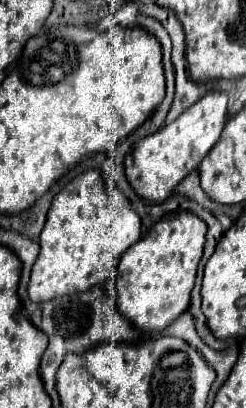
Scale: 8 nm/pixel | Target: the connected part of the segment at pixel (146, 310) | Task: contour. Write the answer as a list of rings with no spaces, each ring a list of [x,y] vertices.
[[[171,213],[153,225],[153,229],[137,241],[119,263],[117,305],[125,319],[139,331],[163,331],[191,301],[197,265],[203,255],[207,225],[193,213]]]

